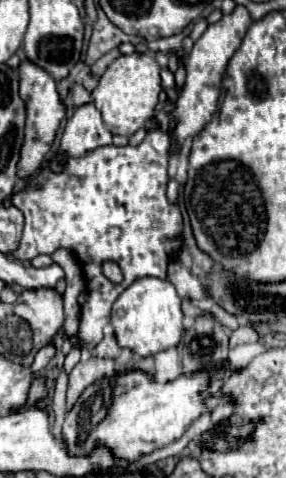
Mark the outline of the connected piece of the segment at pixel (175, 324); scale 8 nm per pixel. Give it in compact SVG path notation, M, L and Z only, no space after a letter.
M139 278L135 280L113 304L111 326L119 348L129 348L131 352L147 358L161 350L173 348L183 336L183 312L181 298L169 280L159 278Z

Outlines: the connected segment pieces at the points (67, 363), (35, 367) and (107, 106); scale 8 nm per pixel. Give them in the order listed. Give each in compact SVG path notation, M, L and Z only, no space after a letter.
M73 346L71 351L66 355L63 368L69 374L75 365L80 361L81 350L78 346Z
M51 342L51 344L43 346L43 348L35 354L35 360L33 360L33 364L31 364L33 373L43 370L43 368L49 364L49 360L51 360L53 356L55 356L55 346L53 346L53 342Z
M131 54L131 56L119 56L109 64L105 74L101 76L97 88L91 92L93 104L103 114L103 122L109 128L111 134L123 134L131 136L139 128L143 128L159 102L161 92L161 68L155 62L151 54Z

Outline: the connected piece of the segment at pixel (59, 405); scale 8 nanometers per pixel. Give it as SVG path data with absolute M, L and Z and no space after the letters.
M61 370L55 386L55 396L53 396L53 412L55 412L55 422L53 422L53 436L61 438L61 424L65 420L67 408L65 408L65 392L67 392L67 374Z

